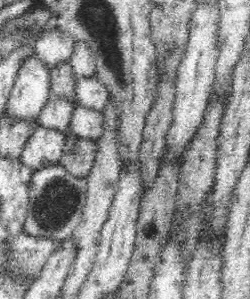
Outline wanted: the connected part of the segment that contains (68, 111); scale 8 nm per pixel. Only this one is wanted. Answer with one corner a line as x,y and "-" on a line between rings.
49,91
48,101
42,106
38,125
59,130
65,136
71,134
70,122
75,102

